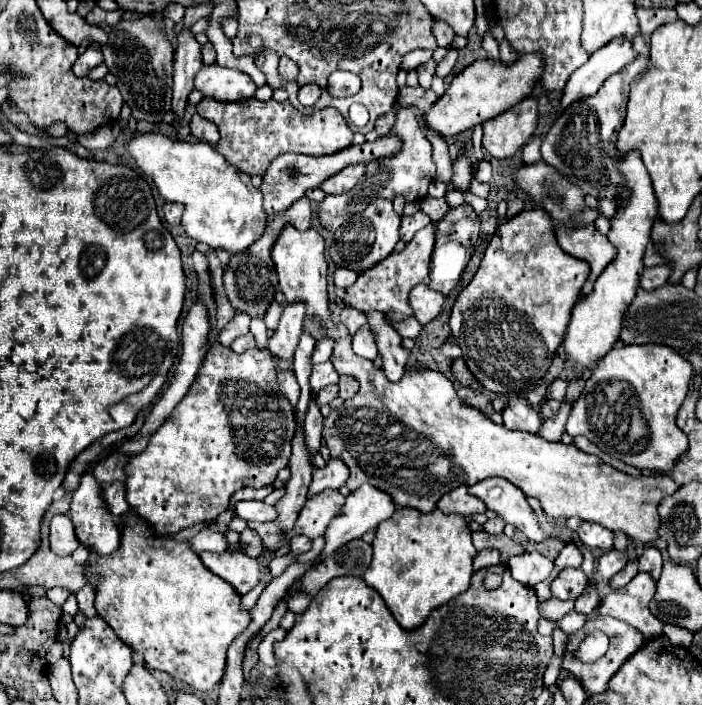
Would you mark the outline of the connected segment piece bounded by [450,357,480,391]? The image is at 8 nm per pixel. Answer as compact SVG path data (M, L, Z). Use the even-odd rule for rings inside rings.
M458 357L458 359L454 359L452 361L452 375L456 377L456 381L458 383L462 383L464 387L472 387L472 389L480 389L480 383L476 381L476 377L470 373L470 369L466 367L466 361L462 359L462 357Z

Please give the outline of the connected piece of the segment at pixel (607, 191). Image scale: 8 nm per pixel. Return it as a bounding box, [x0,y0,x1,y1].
[542,47,658,383]

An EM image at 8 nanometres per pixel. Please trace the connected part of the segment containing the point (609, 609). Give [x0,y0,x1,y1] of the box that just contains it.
[600,573,662,639]

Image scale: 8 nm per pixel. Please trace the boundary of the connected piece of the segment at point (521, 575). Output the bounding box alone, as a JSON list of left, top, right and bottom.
[508,551,554,587]

